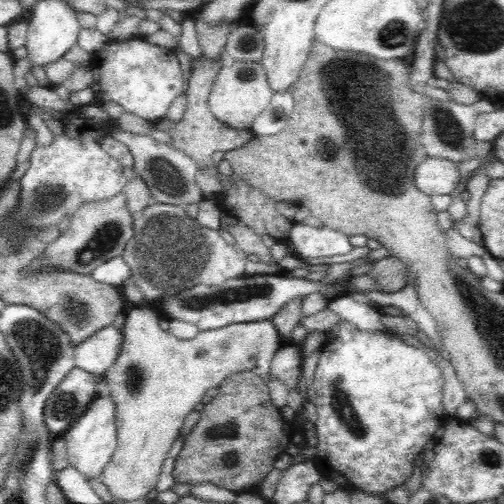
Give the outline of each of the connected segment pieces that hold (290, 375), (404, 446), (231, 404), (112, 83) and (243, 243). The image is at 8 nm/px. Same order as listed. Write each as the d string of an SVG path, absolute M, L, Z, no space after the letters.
M284 344L279 348L269 366L271 378L282 380L288 389L296 388L303 363L302 348L295 344Z
M342 320L334 328L330 328L330 333L331 337L319 349L322 356L320 356L320 361L316 366L313 380L313 386L316 391L315 406L318 413L318 418L315 421L318 444L316 446L315 458L312 461L320 469L320 474L322 474L323 478L332 480L337 488L342 488L350 492L360 489L373 494L383 494L386 490L392 490L392 488L404 484L412 476L412 468L414 468L416 456L421 453L424 444L434 438L434 432L440 426L443 426L442 422L444 422L447 416L442 404L444 377L442 372L440 372L440 368L430 360L428 354L424 354L420 348L402 342L402 339L397 337L396 334L362 332L346 320Z
M235 372L217 389L217 395L200 406L200 418L183 440L172 476L176 483L212 482L236 494L256 490L275 460L287 452L296 430L272 403L266 383L255 372Z
M139 36L124 42L111 40L92 55L90 68L95 83L94 105L118 103L128 112L150 122L157 123L164 118L170 104L187 92L175 49L151 44Z
M224 216L223 219L224 220L221 220L217 228L218 230L227 230L233 235L235 239L234 246L243 250L247 255L256 254L260 262L265 262L268 265L277 264L277 262L272 259L272 255L270 255L270 248L264 245L261 238L254 233L252 229L246 227L242 223L232 227L228 219Z

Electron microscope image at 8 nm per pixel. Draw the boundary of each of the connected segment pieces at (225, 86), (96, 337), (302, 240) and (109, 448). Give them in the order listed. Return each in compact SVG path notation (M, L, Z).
M227 61L222 64L208 98L212 115L233 130L250 130L254 120L268 107L275 94L260 61Z
M110 324L88 336L75 347L75 366L102 375L117 360L123 341L123 331Z
M293 224L288 234L291 249L299 257L318 258L346 254L353 249L348 235L328 227Z
M101 396L88 404L86 412L80 415L68 430L62 434L67 444L68 464L76 468L86 480L100 480L104 466L112 458L117 447L117 426L115 425L115 404L111 396Z

